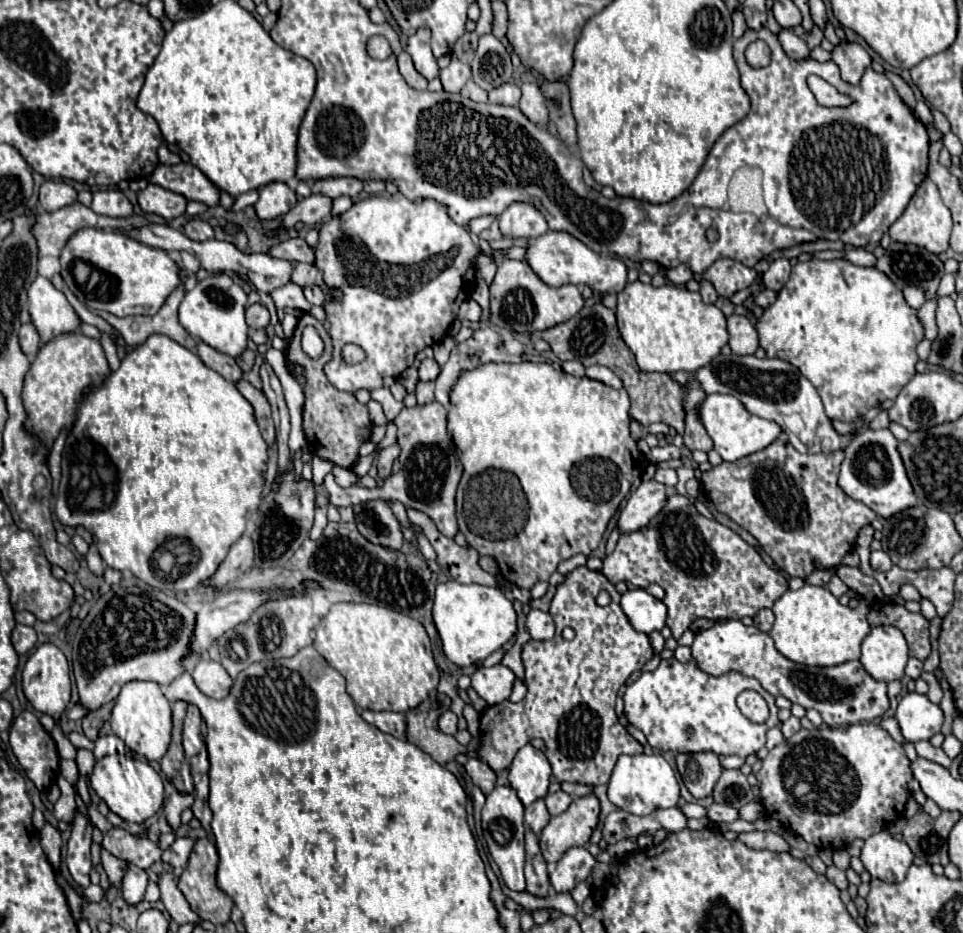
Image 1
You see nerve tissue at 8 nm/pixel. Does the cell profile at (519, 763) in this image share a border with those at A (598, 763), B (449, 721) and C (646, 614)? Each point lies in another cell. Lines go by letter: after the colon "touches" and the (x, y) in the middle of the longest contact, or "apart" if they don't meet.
A: touches (549, 763)
B: apart
C: apart

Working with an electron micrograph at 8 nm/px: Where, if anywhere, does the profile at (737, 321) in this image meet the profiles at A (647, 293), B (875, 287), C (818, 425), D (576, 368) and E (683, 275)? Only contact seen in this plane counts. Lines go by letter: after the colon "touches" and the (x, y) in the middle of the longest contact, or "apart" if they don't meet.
A: touches (726, 330)
B: touches (757, 334)
C: touches (743, 354)
D: apart
E: apart

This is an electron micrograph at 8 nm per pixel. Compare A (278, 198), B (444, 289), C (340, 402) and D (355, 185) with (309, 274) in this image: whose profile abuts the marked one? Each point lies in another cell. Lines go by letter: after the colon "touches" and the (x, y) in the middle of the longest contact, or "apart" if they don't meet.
A: apart
B: touches (327, 285)
C: apart
D: apart

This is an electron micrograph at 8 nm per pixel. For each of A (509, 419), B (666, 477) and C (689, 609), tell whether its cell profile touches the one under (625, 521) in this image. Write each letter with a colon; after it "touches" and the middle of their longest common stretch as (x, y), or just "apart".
A: touches (622, 504)
B: touches (662, 484)
C: touches (650, 519)

